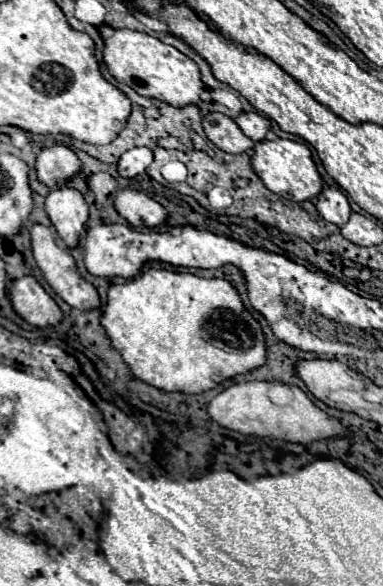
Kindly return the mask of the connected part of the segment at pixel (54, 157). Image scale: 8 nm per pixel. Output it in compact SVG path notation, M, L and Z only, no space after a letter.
M55 143L37 155L35 171L41 183L47 187L59 187L81 171L81 161L73 149Z

